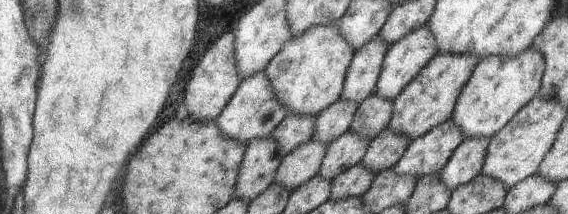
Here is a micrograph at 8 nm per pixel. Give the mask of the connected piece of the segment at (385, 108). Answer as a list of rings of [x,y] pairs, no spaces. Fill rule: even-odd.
[[[375,91],[358,104],[350,130],[372,139],[389,127],[392,112],[393,101],[387,100]]]

